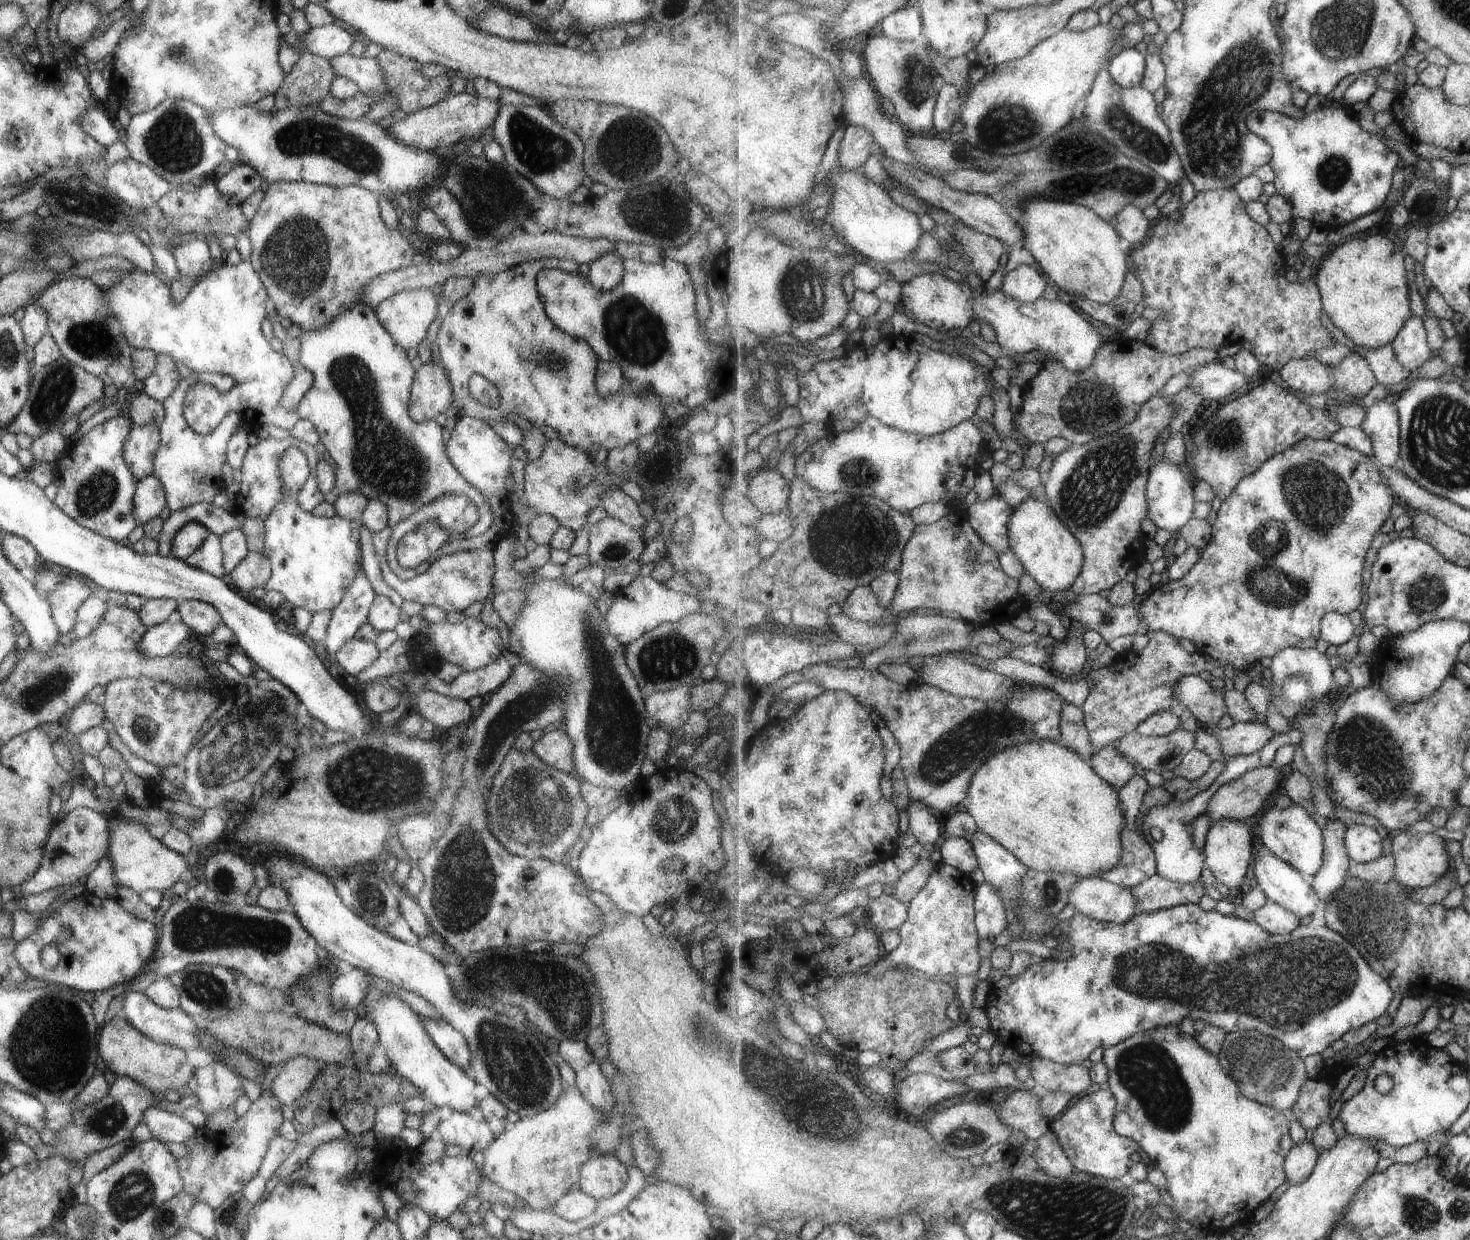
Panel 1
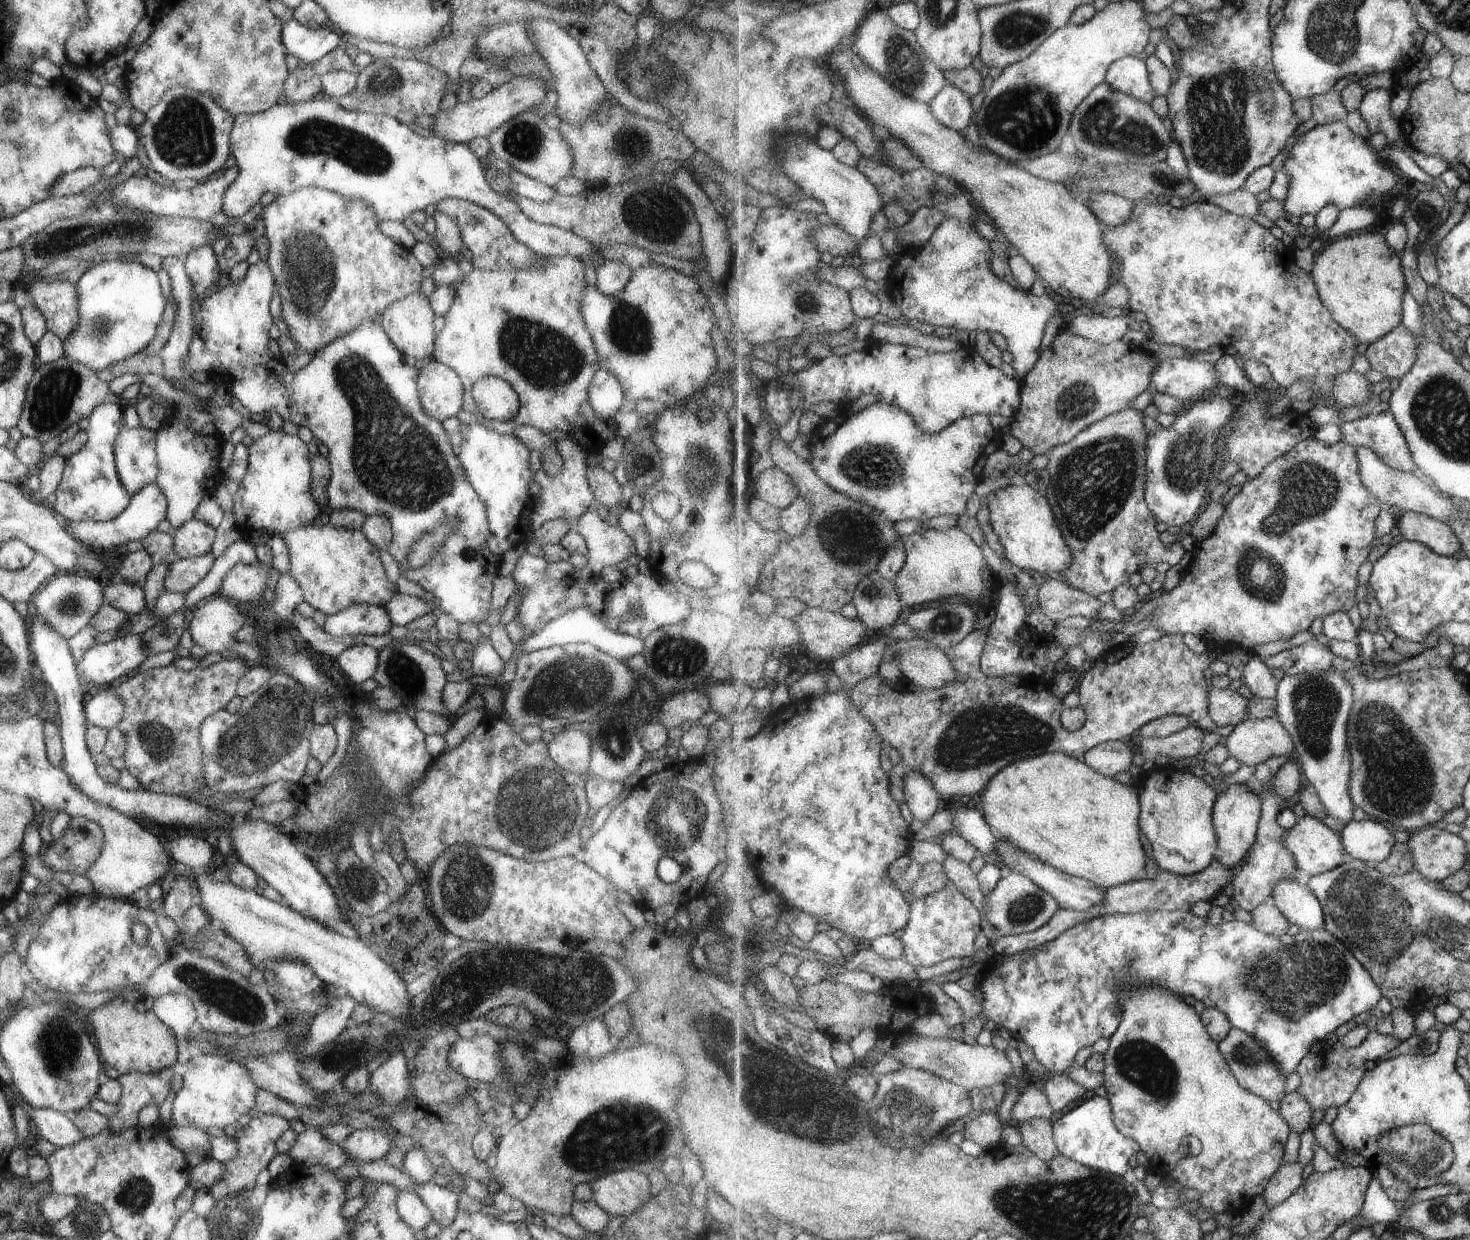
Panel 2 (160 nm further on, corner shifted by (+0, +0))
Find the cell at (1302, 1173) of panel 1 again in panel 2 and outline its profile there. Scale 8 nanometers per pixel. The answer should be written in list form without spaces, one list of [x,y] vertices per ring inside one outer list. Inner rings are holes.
[[[1296,1162],[1282,1166],[1270,1180],[1265,1192],[1262,1194],[1268,1211],[1272,1210],[1285,1200],[1291,1198],[1303,1181],[1303,1166]]]

